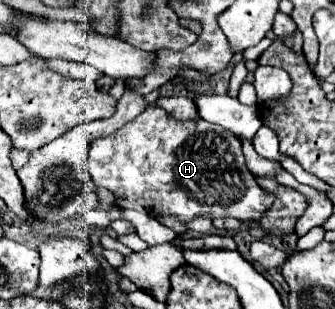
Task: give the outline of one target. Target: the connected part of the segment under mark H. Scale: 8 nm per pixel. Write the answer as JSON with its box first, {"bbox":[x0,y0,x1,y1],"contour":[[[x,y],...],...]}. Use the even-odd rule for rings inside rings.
{"bbox":[86,104,274,222],"contour":[[[148,104],[146,110],[130,120],[130,124],[124,124],[122,130],[94,140],[94,144],[90,144],[90,158],[86,166],[94,184],[108,188],[120,208],[150,208],[152,216],[172,214],[180,222],[218,216],[236,218],[242,222],[258,220],[258,216],[262,216],[262,212],[266,212],[266,208],[270,208],[270,204],[274,202],[274,196],[270,196],[270,192],[264,192],[264,188],[260,188],[256,178],[246,168],[242,144],[236,136],[206,120],[174,120],[156,104]]]}

